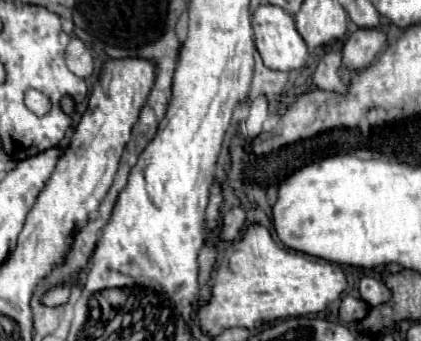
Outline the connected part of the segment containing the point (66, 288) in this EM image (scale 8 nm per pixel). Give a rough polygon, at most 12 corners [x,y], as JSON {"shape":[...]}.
{"shape":[[73,285],[55,287],[43,297],[49,307],[69,301]]}

